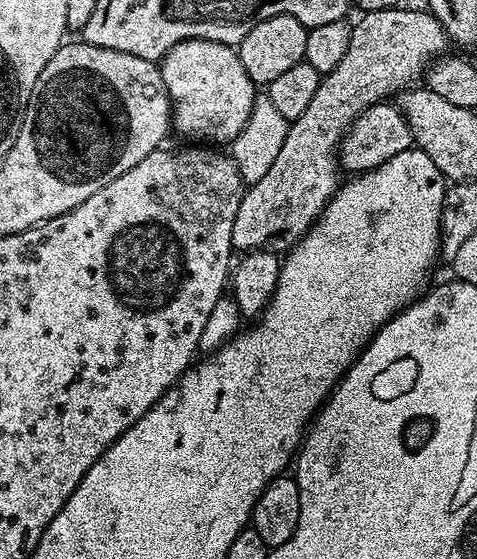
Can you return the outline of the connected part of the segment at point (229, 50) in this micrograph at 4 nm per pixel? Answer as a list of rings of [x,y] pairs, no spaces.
[[[183,40],[165,54],[158,67],[172,101],[172,128],[189,136],[189,141],[224,146],[246,126],[258,88],[246,74],[246,66],[242,66],[239,51],[233,45]]]

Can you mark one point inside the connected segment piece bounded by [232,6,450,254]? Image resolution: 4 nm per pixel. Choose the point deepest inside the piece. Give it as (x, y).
(389, 49)

